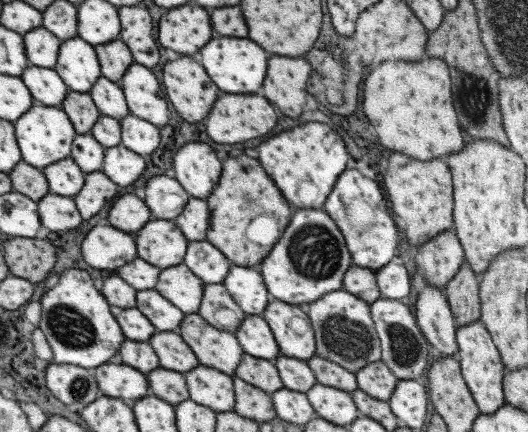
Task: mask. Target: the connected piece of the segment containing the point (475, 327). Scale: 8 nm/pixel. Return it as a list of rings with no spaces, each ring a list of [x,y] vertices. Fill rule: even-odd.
[[[477,319],[465,326],[456,326],[455,339],[457,353],[455,356],[459,362],[460,375],[466,383],[471,397],[477,406],[478,413],[489,414],[495,412],[499,406],[506,403],[502,393],[501,380],[505,369],[485,326]]]

